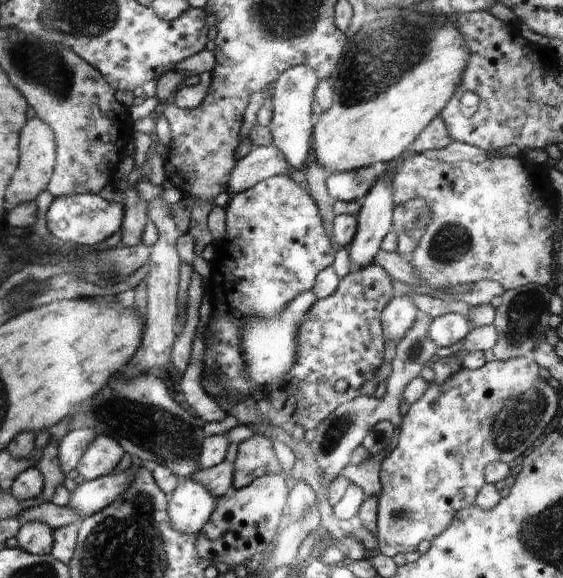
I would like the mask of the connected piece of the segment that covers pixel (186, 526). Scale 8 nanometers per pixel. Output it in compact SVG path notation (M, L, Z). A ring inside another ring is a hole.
M191 478L179 481L169 497L171 524L180 533L196 535L210 520L217 498Z

